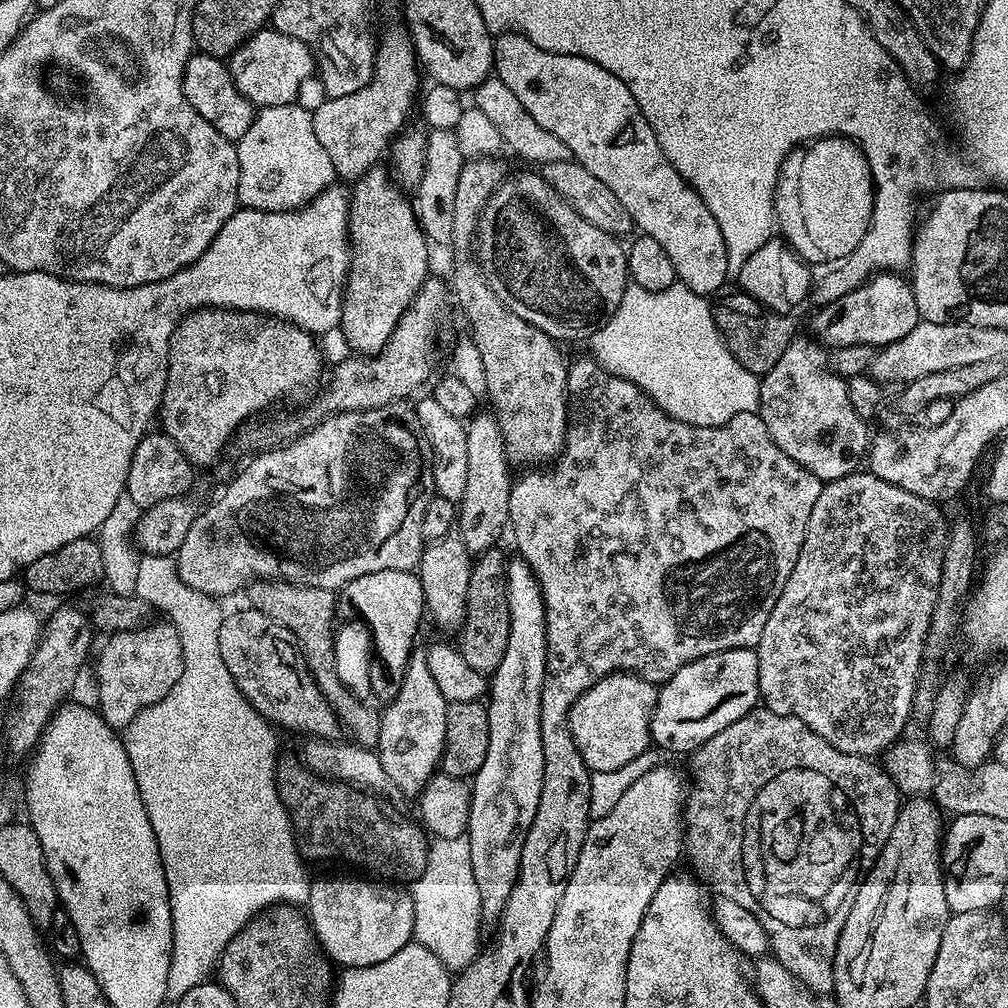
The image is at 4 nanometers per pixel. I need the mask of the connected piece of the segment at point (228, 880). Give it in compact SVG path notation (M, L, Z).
M177 680L170 685L168 692L156 704L142 708L128 721L127 728L123 729L122 739L124 749L130 758L130 766L134 770L134 778L138 782L138 790L142 794L142 802L146 814L150 818L150 826L154 826L154 838L158 838L158 850L162 854L162 866L168 883L168 901L170 902L170 918L172 919L172 953L170 954L170 972L166 974L166 994L168 1000L175 1002L194 986L205 983L208 976L217 971L220 956L226 946L243 928L252 921L253 916L277 905L291 904L304 906L308 903L308 885L310 876L304 873L305 861L296 847L296 835L292 833L292 819L288 816L288 809L280 800L276 789L276 732L277 729L269 724L252 708L252 703L240 692L232 692L232 708L222 712L212 712L202 706L194 706L188 700L182 704L182 686Z

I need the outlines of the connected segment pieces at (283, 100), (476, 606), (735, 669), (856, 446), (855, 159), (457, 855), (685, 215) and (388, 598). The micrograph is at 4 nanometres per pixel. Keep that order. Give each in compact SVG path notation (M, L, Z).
M273 28L260 29L240 44L228 58L228 69L237 90L258 108L293 103L304 82L315 73L315 56L307 44Z
M493 546L475 557L469 576L470 584L466 590L464 624L458 633L458 651L466 666L485 678L491 677L502 662L502 654L508 641L508 603L504 597L506 556L498 549L499 547Z
M735 648L703 656L682 666L669 680L659 685L656 704L652 707L652 720L648 724L651 743L660 750L665 748L668 752L691 754L697 748L701 748L710 738L714 738L714 734L726 730L730 722L738 722L738 718L752 711L757 707L759 700L758 658L753 649Z
M793 339L792 344L782 350L782 356L778 362L768 371L760 381L760 407L758 414L770 430L770 438L791 460L800 464L810 474L814 474L822 482L837 480L843 476L849 476L857 471L859 462L870 447L870 431L866 425L865 417L859 416L850 406L850 394L848 393L848 380L836 375L829 370L830 356L825 345L815 339Z
M842 136L820 137L804 151L796 170L796 179L802 184L826 184L826 198L822 198L822 188L818 192L818 218L814 234L816 242L828 254L848 256L860 244L872 219L874 185L868 160L855 141Z
M467 835L431 841L428 865L424 873L412 881L410 895L414 914L412 934L415 943L430 950L430 954L437 956L449 970L463 970L470 966L482 948L482 917L478 882L474 882Z
M505 32L495 37L494 74L506 82L506 87L518 102L522 102L522 106L526 106L526 114L530 114L538 126L550 130L554 138L562 138L577 164L586 166L594 178L606 182L606 186L614 190L614 198L626 206L626 214L630 214L633 225L640 228L643 235L654 238L654 242L662 242L662 250L666 250L670 262L674 262L677 281L702 297L711 297L716 288L716 256L718 260L718 250L724 247L722 230L718 230L718 222L714 222L714 214L710 214L706 202L702 202L692 185L680 177L678 170L674 170L672 163L662 154L654 130L650 130L628 87L593 60L547 52L534 46L534 42L519 32Z
M399 566L378 570L354 578L347 584L348 600L356 607L355 615L367 624L371 632L371 642L375 655L380 655L384 668L393 678L404 675L404 668L413 654L416 631L420 628L420 618L426 609L420 577L415 571L403 572Z

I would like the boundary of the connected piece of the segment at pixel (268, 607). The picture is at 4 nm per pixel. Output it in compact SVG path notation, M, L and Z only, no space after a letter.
M276 582L271 587L255 587L250 604L251 607L258 609L262 614L266 614L266 618L278 622L278 626L282 626L290 633L296 647L300 649L300 654L304 658L304 664L314 678L318 690L324 695L326 702L334 710L336 717L339 718L341 729L346 733L346 736L348 732L347 739L353 744L359 744L361 748L375 749L378 742L378 734L380 733L380 717L377 709L367 708L368 704L365 701L353 697L344 688L338 678L338 674L335 672L334 625L332 626L332 619L336 616L336 596L337 593L329 587L310 588L307 586L293 586L287 582Z

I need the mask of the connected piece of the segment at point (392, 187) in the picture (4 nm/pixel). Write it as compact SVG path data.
M387 167L368 168L351 185L348 202L348 282L344 285L344 301L340 311L339 331L344 331L348 344L356 354L381 352L396 329L396 323L416 297L416 291L429 279L429 241L420 229L413 201L408 200L405 189L394 179Z

